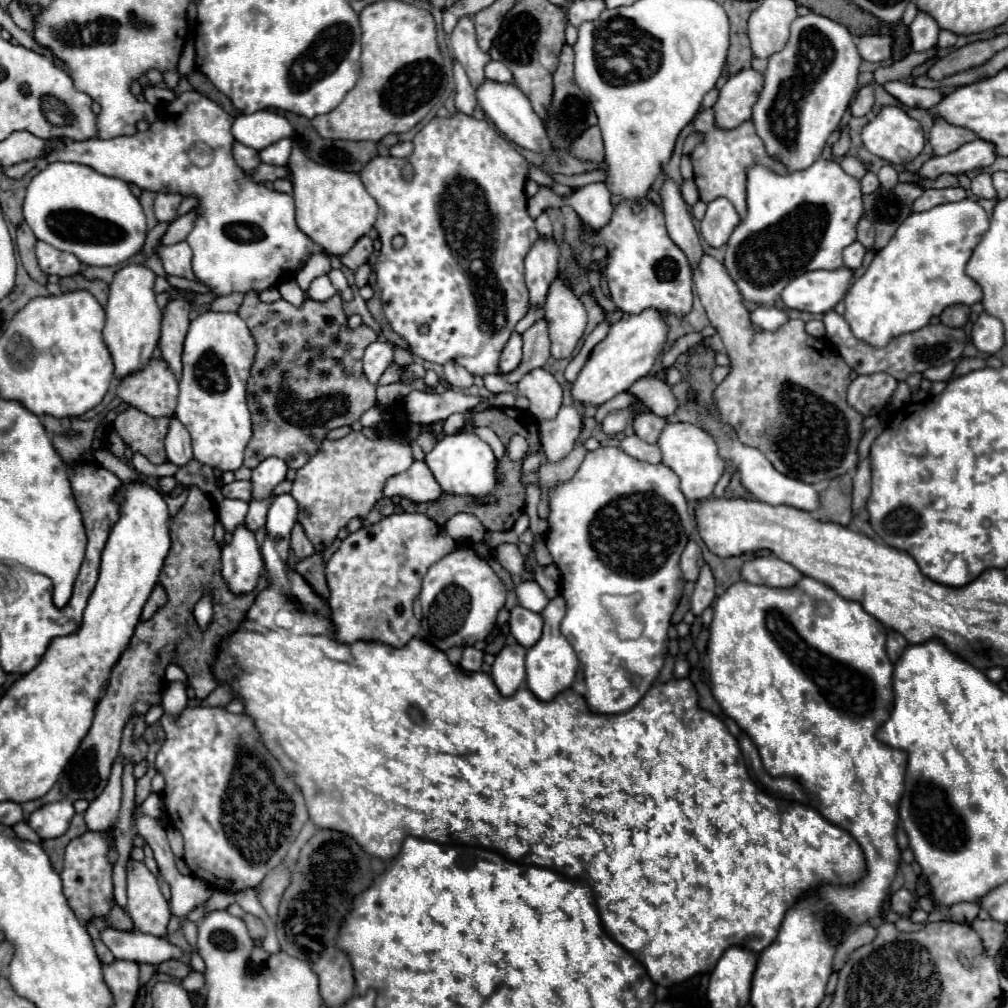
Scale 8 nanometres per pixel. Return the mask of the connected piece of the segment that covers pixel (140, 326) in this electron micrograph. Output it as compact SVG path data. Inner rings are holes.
M128 264L118 270L110 282L110 296L106 304L104 342L114 358L116 378L124 378L134 370L140 370L152 356L160 338L162 312L156 304L154 292L156 274L142 264Z

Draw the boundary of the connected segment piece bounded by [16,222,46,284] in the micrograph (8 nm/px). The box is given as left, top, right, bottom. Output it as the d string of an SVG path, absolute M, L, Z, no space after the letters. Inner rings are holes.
M26 222L18 224L18 228L16 228L16 244L18 244L20 260L22 260L24 268L26 268L26 272L28 272L36 282L46 284L46 276L42 274L42 270L38 270L38 262L36 262L36 258L34 258L34 242L36 242L36 238L34 238L32 230L28 228L28 224L26 224Z

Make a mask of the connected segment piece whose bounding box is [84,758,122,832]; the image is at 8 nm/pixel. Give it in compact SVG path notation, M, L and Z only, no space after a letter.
M118 758L112 766L112 776L108 780L106 790L90 802L90 808L84 812L84 820L90 830L104 832L112 830L120 812L122 798L122 760Z

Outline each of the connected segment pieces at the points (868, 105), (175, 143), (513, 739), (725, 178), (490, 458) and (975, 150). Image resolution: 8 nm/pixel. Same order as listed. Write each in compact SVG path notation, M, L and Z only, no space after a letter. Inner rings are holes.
M862 86L856 94L856 98L850 102L852 116L866 116L874 106L874 88L872 86Z
M184 92L178 100L168 104L168 114L176 124L162 124L160 118L152 130L146 134L138 132L134 136L118 136L110 140L90 138L82 142L66 142L62 148L46 154L46 162L76 162L94 168L100 174L120 178L124 182L132 182L142 190L152 192L180 192L182 196L198 196L198 218L194 230L188 234L186 242L190 244L194 258L192 270L198 282L206 284L216 296L228 296L232 292L262 292L278 286L288 276L300 270L310 254L314 254L316 244L296 226L294 218L294 198L290 194L280 194L276 190L268 190L266 186L250 180L234 162L230 150L234 144L234 136L230 132L234 118L224 112L216 102L208 100L198 92Z
M282 494L272 500L266 518L266 538L262 544L264 566L268 566L268 586L256 596L240 624L240 630L220 642L220 652L212 672L220 684L230 684L236 698L244 700L244 714L254 720L260 742L270 754L274 754L284 772L300 786L310 820L318 828L342 832L356 840L362 850L382 860L390 860L398 854L404 836L416 836L438 844L450 844L454 836L454 842L458 844L482 846L500 852L514 862L544 866L564 874L566 878L586 880L592 884L604 930L610 932L618 944L630 950L646 966L650 978L660 986L672 986L676 982L688 980L694 974L712 970L718 958L730 946L746 944L754 952L762 952L770 942L774 942L786 910L798 900L798 896L822 884L848 886L866 874L862 850L846 830L822 818L812 806L774 798L762 792L750 780L748 768L738 748L738 740L728 732L720 718L698 706L698 692L690 678L672 678L668 682L652 684L646 696L628 712L594 714L588 708L584 696L572 688L562 690L550 702L538 700L526 688L520 688L514 696L504 698L490 674L464 672L458 664L448 660L446 652L438 650L424 638L412 638L402 648L366 640L358 640L354 644L338 642L328 602L322 600L302 576L288 576L290 532L296 516L298 504L290 494Z
M706 108L696 116L694 132L702 134L702 142L696 144L696 148L690 154L690 160L694 166L694 182L698 186L702 202L712 202L724 196L734 204L736 212L742 216L746 214L746 166L764 164L764 166L770 166L770 170L778 170L778 174L788 172L784 164L776 162L772 156L766 154L764 142L756 134L752 120L746 120L732 130L722 130L710 124L710 108Z
M462 430L450 436L444 436L432 452L426 454L424 462L434 474L440 488L448 494L458 496L486 496L496 490L496 458L492 448L480 440L474 432Z
M976 138L972 142L962 144L958 150L946 156L932 156L922 168L922 178L938 178L940 174L964 174L968 170L990 166L996 160L996 146L988 140Z

